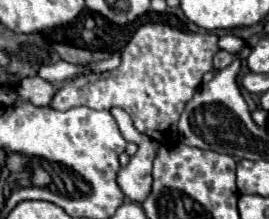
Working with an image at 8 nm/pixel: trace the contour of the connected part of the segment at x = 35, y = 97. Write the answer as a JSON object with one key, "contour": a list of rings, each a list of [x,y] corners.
{"contour":[[[26,77],[18,87],[20,99],[30,101],[36,107],[48,107],[52,103],[54,93],[56,93],[56,87],[44,81],[42,77]]]}

